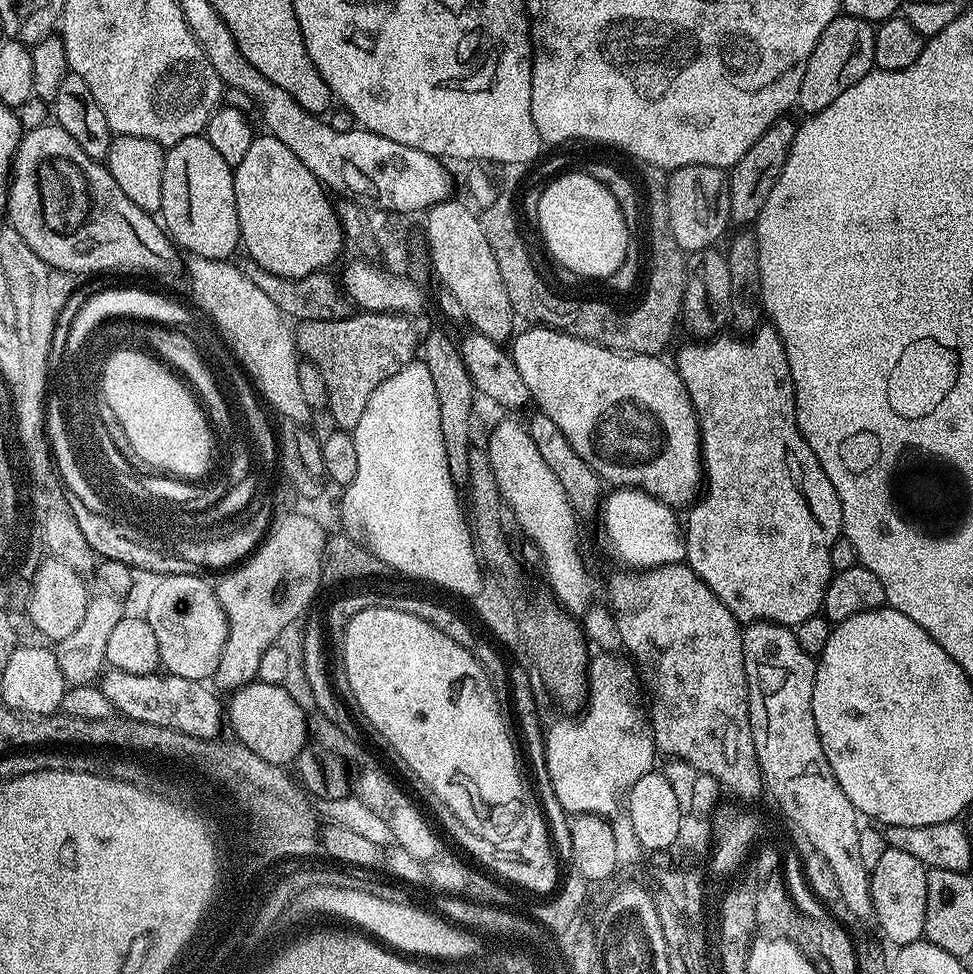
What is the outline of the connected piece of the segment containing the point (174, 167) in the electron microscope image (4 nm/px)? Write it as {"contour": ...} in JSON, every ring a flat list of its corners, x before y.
{"contour":[[201,134,199,136,191,136,190,138,182,138,176,143,173,148,167,149,164,153,164,169,162,170,162,206,159,210,159,215,162,217,163,227,166,229,169,236,181,249,184,248,193,257,201,256,207,260,228,260,235,254,236,248,241,247,242,241,240,239,240,227,238,226,238,206,234,202,234,178,232,173,234,171,233,165,226,162,226,158,222,158,222,154,218,154,218,150,214,150,214,146,210,146,207,135]]}

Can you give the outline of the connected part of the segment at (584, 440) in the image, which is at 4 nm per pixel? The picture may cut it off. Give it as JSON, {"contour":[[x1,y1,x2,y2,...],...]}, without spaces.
{"contour":[[528,326,526,328,528,329,525,332,520,330,515,333,510,344,510,351,514,358,514,366,518,366,518,371,522,374,522,378,530,390,531,403,536,404,535,407,546,413,553,422,558,422,558,430,562,430,562,434,566,434,570,446,574,446,574,450,578,450,578,454,584,461,599,474,601,481,608,483,609,480,612,486,621,488,640,488,644,492,650,492,654,498,658,498,664,504,671,504,677,510,691,505,697,499,702,488,700,427,696,421,696,411,690,402,690,394,684,389,682,378,676,373,675,367,667,359,642,353,632,355,628,352,616,352,614,349,604,348,592,341,572,337,558,328,545,326]]}

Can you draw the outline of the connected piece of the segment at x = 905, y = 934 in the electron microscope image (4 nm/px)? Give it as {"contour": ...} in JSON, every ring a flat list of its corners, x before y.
{"contour":[[888,847,886,854,882,854,878,866,874,866,870,871,872,873,870,882,872,910,874,921,876,920,877,926,880,927,881,934,892,943,892,946,912,944,915,940,923,940,926,926,928,869,911,854]]}

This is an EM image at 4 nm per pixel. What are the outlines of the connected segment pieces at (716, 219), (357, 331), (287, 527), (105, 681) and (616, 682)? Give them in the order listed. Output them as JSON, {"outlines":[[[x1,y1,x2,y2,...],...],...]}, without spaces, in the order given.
{"outlines":[[[682,166,675,169,668,177,668,225,674,234,674,242,684,249,685,253,697,252,703,248,713,247,716,239,730,228,730,190,728,189,729,173,714,166]],[[357,311,351,316,343,316,341,320,305,320,295,329,296,347,314,366,322,372,326,380,328,403,326,412,332,415,337,429,351,430,358,426,363,412,366,411,366,402,370,402,370,394,391,378,398,374,402,366,412,363,418,356,418,336,411,319,395,312,365,312]],[[285,511,277,515,268,526,267,533,258,547,247,559,225,571,220,581,215,581,216,597,228,619,226,646,222,646,222,654,218,658,214,684,217,689,235,690,243,688,256,680,258,661,268,648,277,643,276,640,296,619,303,617,313,607,312,599,316,591,322,588,321,568,323,566,326,535,321,521,300,513]],[[108,668,99,677,98,687,110,698,113,709,127,720,150,722,182,734,190,734,199,740,214,740,221,735,220,720,225,719,226,708,215,696,217,693,207,683,178,678,157,670,150,674,126,674,126,670]],[[623,655,591,657,586,703,577,715,581,716,577,720,556,720,548,724,543,737,543,767,566,813,589,812,612,818,619,808,621,811,634,782,638,782,642,774,653,771,658,749,645,704,637,669]]]}

